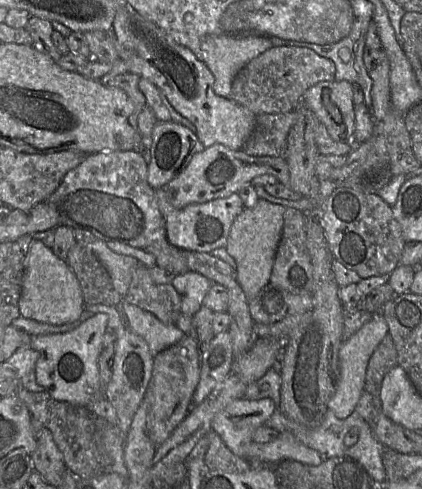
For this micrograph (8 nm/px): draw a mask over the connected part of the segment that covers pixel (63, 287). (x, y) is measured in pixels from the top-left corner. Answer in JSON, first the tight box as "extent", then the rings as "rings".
{"extent":[17,238,84,325],"rings":[[[32,238],[24,260],[22,289],[17,307],[20,316],[52,325],[63,325],[74,322],[79,319],[84,310],[84,301],[80,284],[66,260],[57,257],[52,252],[51,248],[45,246],[37,239]]]}

